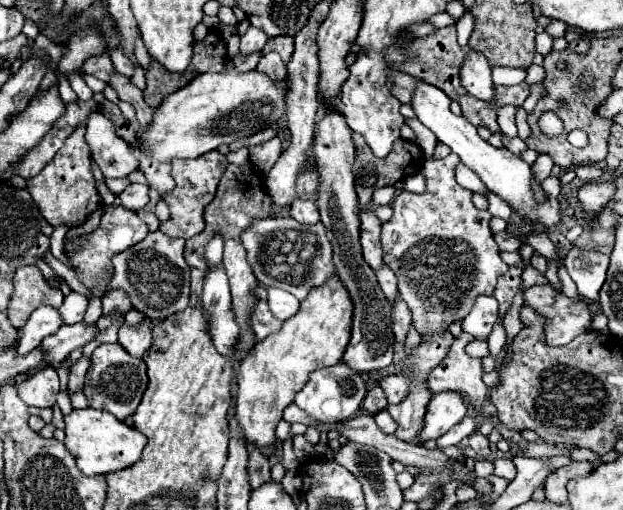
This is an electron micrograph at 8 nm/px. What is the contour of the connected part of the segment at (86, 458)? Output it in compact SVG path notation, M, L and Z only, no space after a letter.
M89 406L83 410L73 410L65 416L65 446L75 456L77 466L85 476L97 476L133 466L147 446L147 436L135 426L117 420L113 414Z

